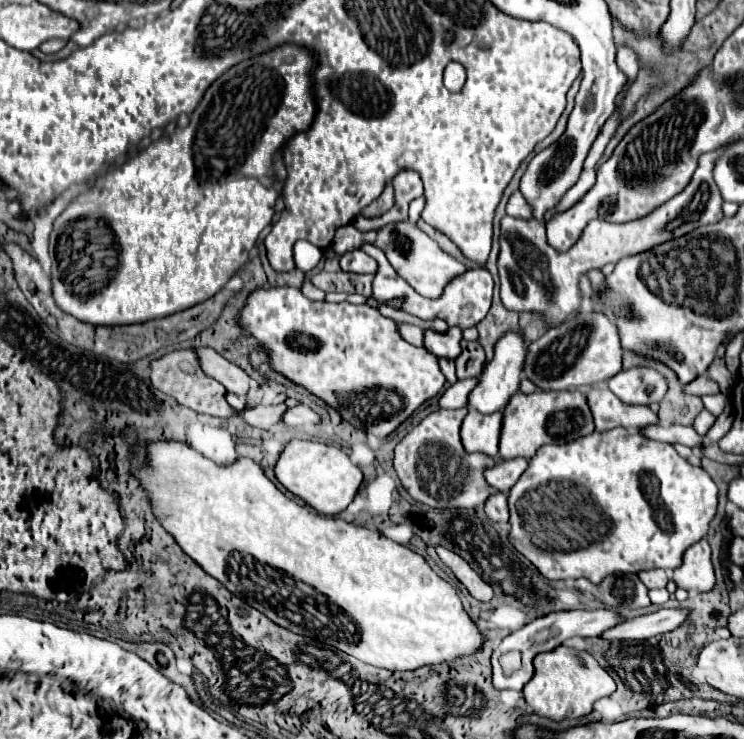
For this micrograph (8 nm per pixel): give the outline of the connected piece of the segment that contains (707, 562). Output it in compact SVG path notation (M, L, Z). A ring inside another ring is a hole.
M699 540L691 550L685 552L683 564L673 572L671 580L677 588L695 590L695 592L711 592L715 586L715 574L711 564L711 550L707 540Z

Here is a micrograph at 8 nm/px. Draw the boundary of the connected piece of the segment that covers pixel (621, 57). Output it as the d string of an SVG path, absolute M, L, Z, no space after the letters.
M619 46L617 48L617 66L633 80L639 72L639 60L637 60L637 54L627 48L627 46Z

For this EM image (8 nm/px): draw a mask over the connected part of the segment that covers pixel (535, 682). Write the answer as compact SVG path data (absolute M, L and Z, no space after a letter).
M559 646L553 652L537 654L533 664L535 664L535 676L531 678L531 682L523 686L523 692L525 700L533 706L535 714L543 718L561 722L565 718L571 720L587 716L589 712L593 712L593 704L599 698L611 696L615 692L613 678L587 652L577 652L567 646Z

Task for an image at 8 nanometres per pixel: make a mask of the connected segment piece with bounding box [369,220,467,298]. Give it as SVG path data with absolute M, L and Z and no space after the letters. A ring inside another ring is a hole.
M397 222L397 224L385 224L377 230L369 232L369 244L383 250L395 272L421 296L425 298L439 298L443 294L443 288L447 282L451 282L455 276L461 276L467 272L465 264L457 262L451 254L443 252L435 240L431 240L423 230L419 230L411 222Z

